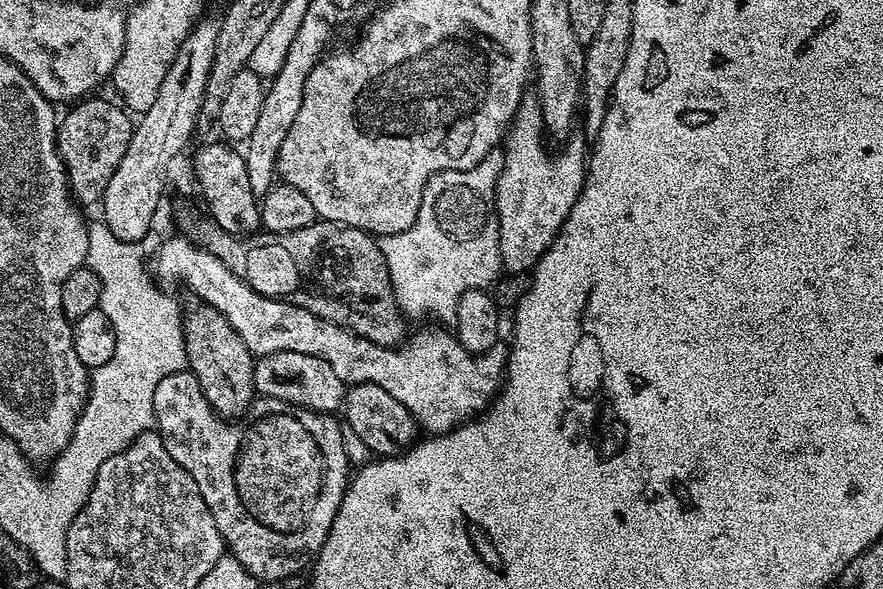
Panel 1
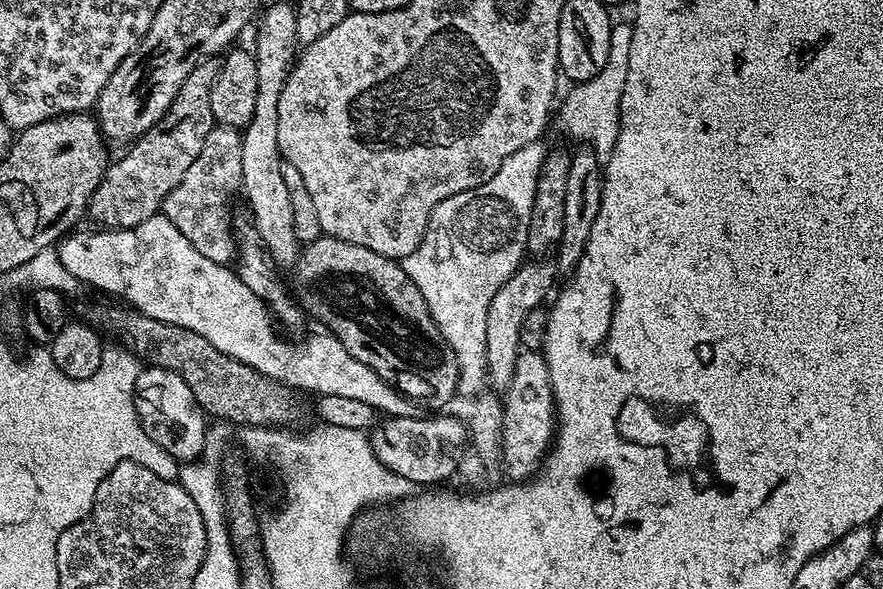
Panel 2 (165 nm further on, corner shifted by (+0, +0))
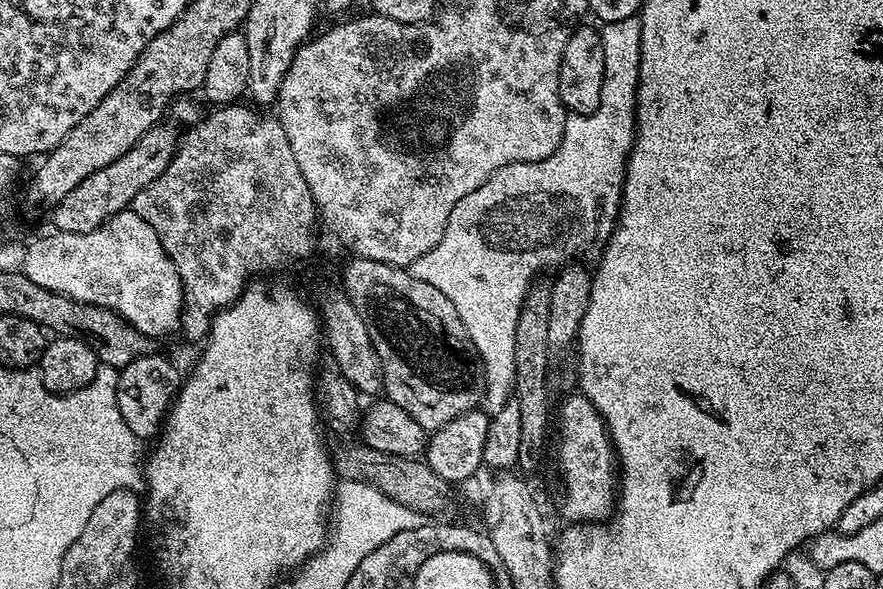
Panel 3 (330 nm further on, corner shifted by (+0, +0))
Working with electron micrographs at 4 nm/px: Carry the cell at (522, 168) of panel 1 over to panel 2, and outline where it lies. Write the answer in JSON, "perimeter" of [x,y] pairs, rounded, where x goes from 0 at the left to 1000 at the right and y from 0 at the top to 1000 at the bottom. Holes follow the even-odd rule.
{"perimeter":[[[602,438],[590,447],[584,463],[566,487],[564,499],[559,499],[559,513],[555,513],[555,533],[550,533],[550,608],[552,643],[563,667],[571,669],[581,657],[583,615],[591,593],[589,576],[593,570],[593,548],[616,508],[622,508],[623,497],[631,487],[630,469],[632,457],[629,440]]]}

